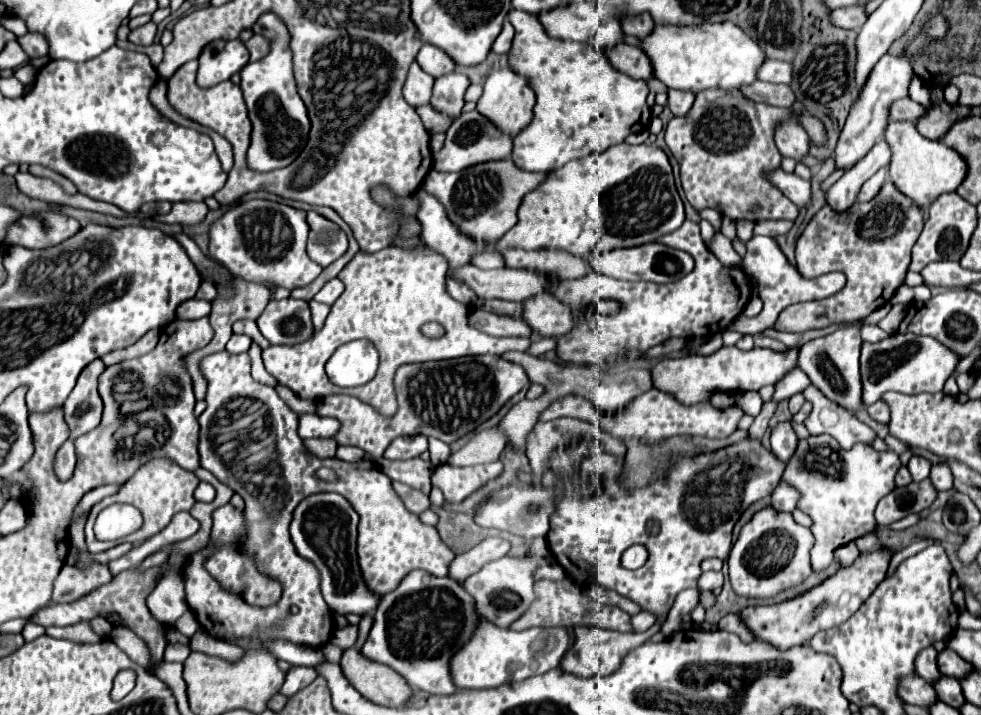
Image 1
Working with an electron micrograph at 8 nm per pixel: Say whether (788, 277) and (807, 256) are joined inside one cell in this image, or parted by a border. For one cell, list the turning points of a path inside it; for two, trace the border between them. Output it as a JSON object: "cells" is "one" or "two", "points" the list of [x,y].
{"cells":"two","points":[[796,266],[798,272],[803,276]]}

